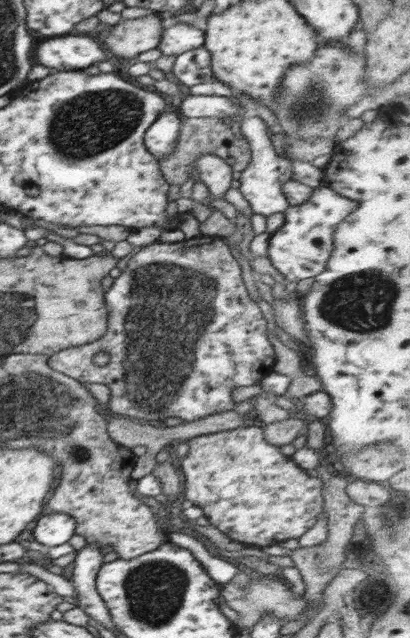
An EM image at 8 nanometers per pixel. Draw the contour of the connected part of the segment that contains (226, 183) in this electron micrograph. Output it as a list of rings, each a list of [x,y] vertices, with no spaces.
[[[197,154],[196,178],[203,181],[215,199],[220,199],[231,187],[233,168],[219,155]]]

